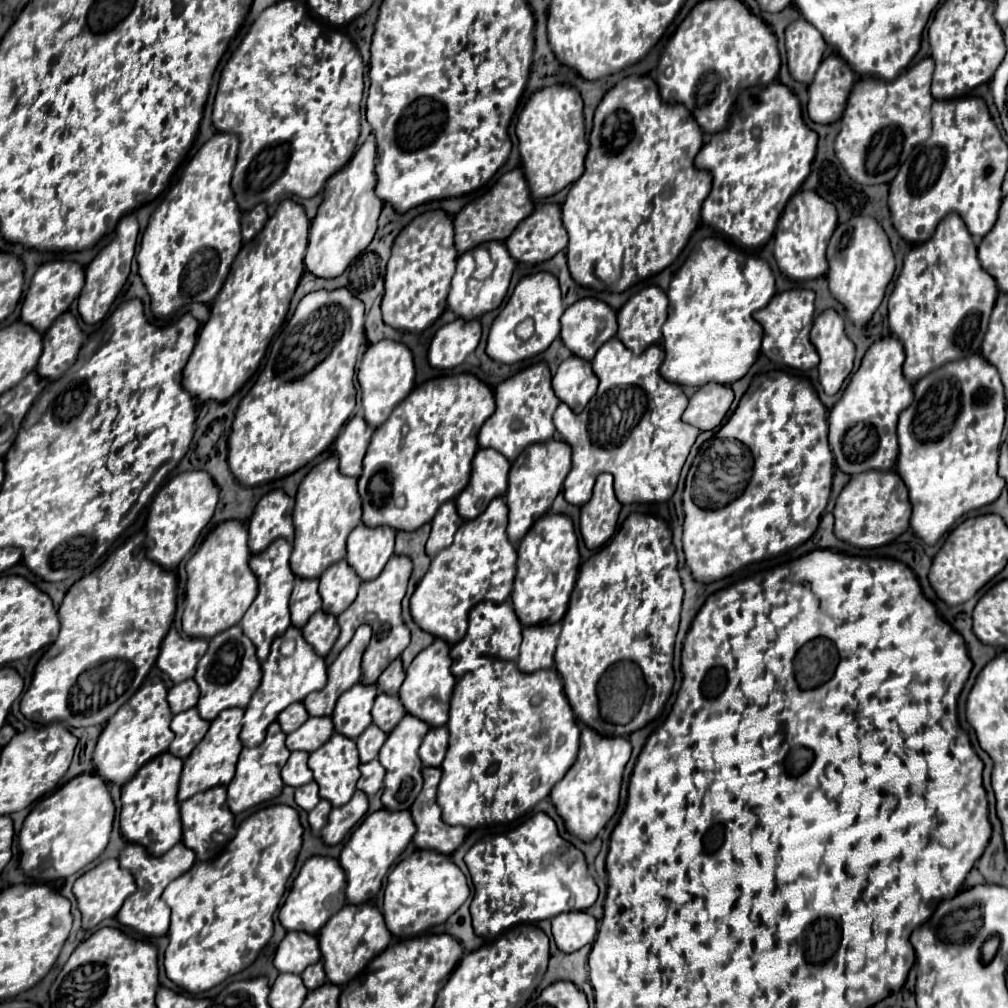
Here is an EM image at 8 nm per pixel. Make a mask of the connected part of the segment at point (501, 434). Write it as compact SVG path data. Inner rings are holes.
M536 363L510 379L502 381L496 391L496 411L482 425L478 433L478 445L500 451L510 463L532 443L544 443L552 439L556 427L552 423L552 413L560 405L552 385L550 385L550 369L546 363Z

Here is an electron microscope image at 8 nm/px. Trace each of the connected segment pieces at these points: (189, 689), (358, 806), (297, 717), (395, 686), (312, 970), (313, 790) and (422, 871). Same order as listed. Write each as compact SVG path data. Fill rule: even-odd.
M186 679L168 691L168 703L174 715L192 709L198 703L198 697L200 697L200 689L194 679Z
M356 791L354 797L346 805L336 807L330 813L328 825L322 829L324 843L328 843L328 845L340 843L346 837L346 833L364 817L366 809L368 809L368 797L366 797L366 793Z
M292 703L290 707L286 707L280 715L278 715L278 723L282 727L284 733L292 733L296 731L296 727L300 727L306 719L308 719L308 711L302 703Z
M394 659L386 669L384 673L378 677L376 685L382 693L388 693L388 695L396 695L400 685L404 681L404 669L402 669L402 661L400 659Z
M322 961L306 967L304 973L302 973L302 981L304 981L304 985L306 985L308 989L316 989L316 987L320 987L322 983L326 983L326 975L324 975Z
M314 781L302 785L296 789L296 805L302 807L304 811L312 811L320 801L320 795L318 795L318 785Z
M414 851L402 859L388 875L384 891L384 921L388 931L402 937L416 937L428 927L444 923L470 895L464 873L452 863L448 855L436 851Z

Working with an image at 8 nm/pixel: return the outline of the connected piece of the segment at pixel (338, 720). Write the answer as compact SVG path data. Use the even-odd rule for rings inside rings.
M356 683L352 689L342 693L332 713L336 733L356 739L372 723L370 709L376 695L378 695L376 685L364 683Z

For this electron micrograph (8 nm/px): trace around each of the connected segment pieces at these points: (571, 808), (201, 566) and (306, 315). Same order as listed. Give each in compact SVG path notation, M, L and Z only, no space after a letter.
M590 727L582 729L578 759L568 769L564 779L554 785L554 789L550 793L550 799L552 799L558 815L564 819L566 829L572 835L580 837L582 841L592 841L598 835L598 831L616 813L622 771L630 759L630 751L632 751L632 745L626 737L604 737L596 731L592 731Z
M224 521L204 539L204 543L186 563L188 583L186 609L182 615L182 629L186 635L212 639L242 619L258 593L258 583L248 567L248 559L248 529L240 521Z
M346 287L334 291L314 291L302 299L298 309L294 311L294 317L284 325L276 341L278 343L272 343L266 369L262 369L256 385L246 393L246 397L240 401L240 407L236 409L232 433L228 439L230 471L232 475L236 475L238 483L246 487L274 481L278 471L280 477L292 475L294 471L310 463L316 455L320 455L348 421L356 405L356 389L352 383L354 365L358 349L366 341L364 303L356 299Z

